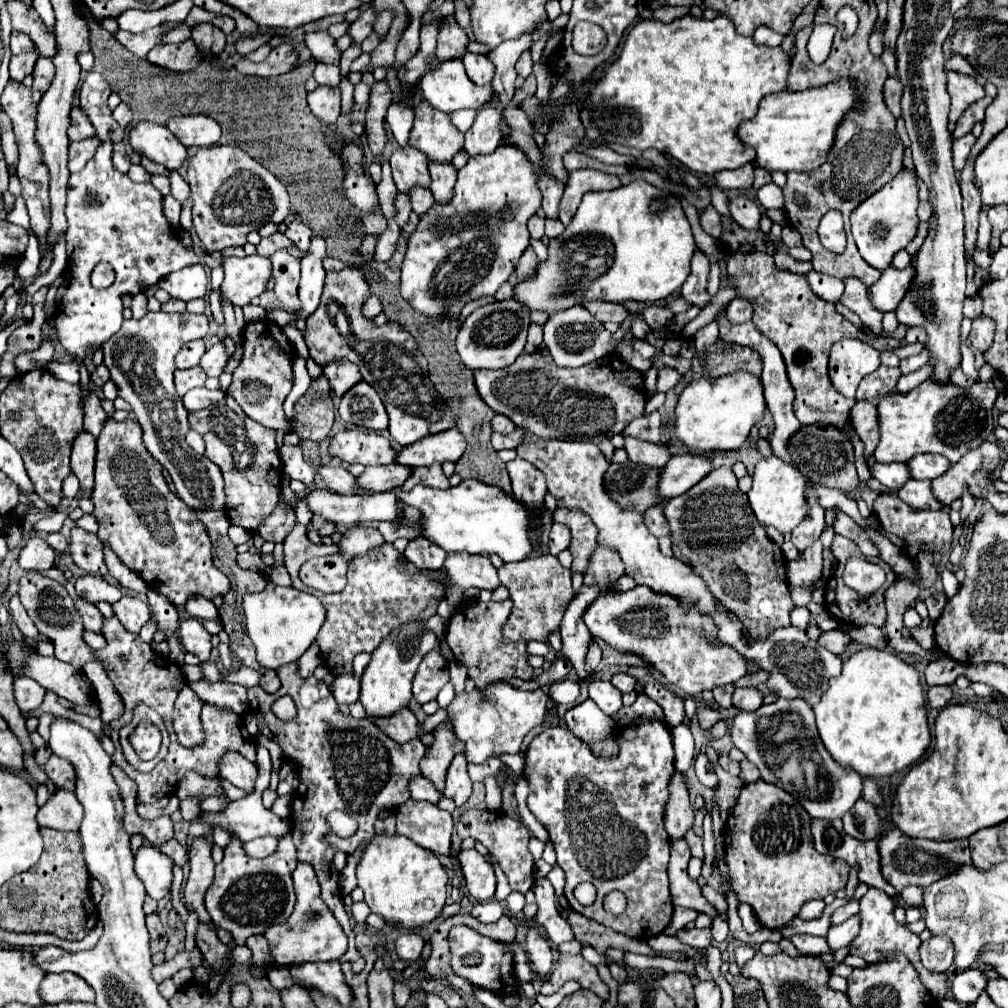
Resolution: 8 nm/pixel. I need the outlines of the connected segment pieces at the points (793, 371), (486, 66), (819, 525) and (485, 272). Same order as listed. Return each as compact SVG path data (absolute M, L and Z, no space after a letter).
M734 254L728 256L726 265L727 273L734 278L738 294L754 302L752 322L778 346L784 356L788 380L796 392L794 414L800 424L846 424L846 416L850 416L850 408L856 404L856 400L846 400L840 392L834 392L828 376L828 354L830 346L840 338L862 338L862 330L856 326L854 332L854 324L838 314L834 304L818 298L806 276L780 272L768 254Z
M468 52L468 54L462 58L462 62L464 62L466 72L468 72L468 76L470 76L470 80L472 80L474 84L484 86L484 84L490 84L490 82L492 82L494 64L488 60L488 56Z
M808 496L808 500L810 500L808 516L792 530L792 542L798 550L808 548L814 540L818 540L818 536L824 530L824 510L818 506L816 496Z
M508 142L500 144L492 154L470 158L468 164L458 170L454 192L456 194L450 204L434 204L430 212L420 218L414 234L410 236L402 266L402 298L410 300L410 304L426 316L456 316L466 302L496 294L496 290L510 280L514 264L518 264L522 252L528 248L530 234L526 230L526 222L540 208L538 172L530 160L526 160L524 152Z

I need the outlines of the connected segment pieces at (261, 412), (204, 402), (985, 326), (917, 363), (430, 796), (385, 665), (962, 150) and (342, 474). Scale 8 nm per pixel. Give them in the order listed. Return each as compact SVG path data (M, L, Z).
M268 320L248 324L244 330L244 358L234 370L234 380L226 394L232 396L238 402L238 406L246 412L246 416L254 422L272 430L282 430L286 434L292 432L292 426L282 410L284 398L292 390L292 360L294 348L276 324Z
M194 388L190 390L182 400L184 400L184 406L186 410L202 410L202 408L208 408L216 402L220 402L226 394L220 390L208 390L208 388Z
M978 316L976 320L972 320L970 346L974 350L978 350L980 354L988 352L992 338L994 338L994 320L990 320L988 316Z
M924 348L922 350L922 354L902 360L902 362L900 362L900 370L902 370L902 374L908 374L908 372L914 372L914 370L918 370L920 366L924 366L924 364L928 362L928 358L930 358L930 354L928 350Z
M414 776L414 778L410 778L410 798L436 804L440 800L440 792L424 776Z
M414 622L406 624L394 632L382 644L372 652L372 660L364 670L362 676L362 692L360 692L360 702L366 708L368 716L390 716L404 706L408 706L412 698L412 678L416 674L418 664L422 658L438 646L438 638L434 632L428 632L424 622Z
M966 134L966 136L958 138L958 140L954 140L954 168L956 168L958 172L962 170L962 166L964 166L964 162L966 162L966 156L970 154L974 142L976 142L974 134Z
M318 466L316 472L320 474L324 484L332 492L338 492L338 494L372 494L372 492L364 492L362 488L358 488L356 478L340 466Z

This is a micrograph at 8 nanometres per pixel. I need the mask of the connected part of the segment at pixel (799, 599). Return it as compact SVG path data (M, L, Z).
M790 586L790 596L796 606L806 606L812 600L812 590L810 588L794 588Z

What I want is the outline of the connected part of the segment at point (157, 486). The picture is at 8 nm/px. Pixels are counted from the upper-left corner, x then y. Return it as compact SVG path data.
M108 420L104 424L100 436L96 438L96 484L90 500L94 502L94 516L100 524L98 538L110 544L130 570L138 572L150 588L166 596L180 612L184 612L184 604L192 594L212 598L216 594L224 596L230 590L230 580L212 564L212 544L204 524L192 508L170 492L162 476L160 462L152 458L142 442L142 428L136 420Z

